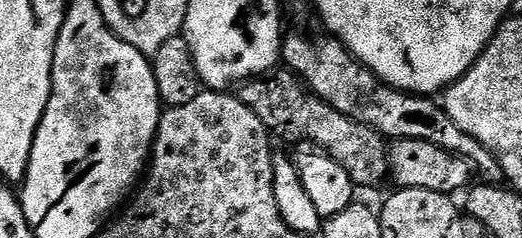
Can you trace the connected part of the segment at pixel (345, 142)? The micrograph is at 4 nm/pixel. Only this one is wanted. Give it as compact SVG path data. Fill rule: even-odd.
M277 68L243 83L239 87L238 97L277 139L288 138L291 134L305 138L308 141L305 143L323 150L335 162L342 164L357 187L376 186L383 178L389 177L388 147L384 135L350 116L342 116L342 112L326 104L317 94L309 92L291 70Z

